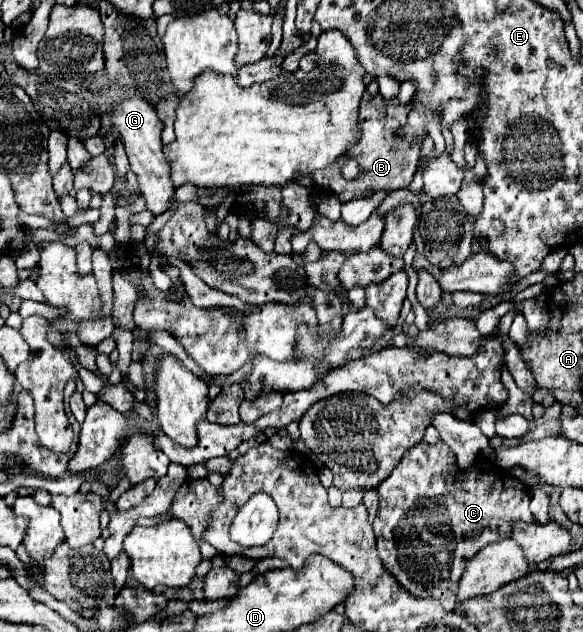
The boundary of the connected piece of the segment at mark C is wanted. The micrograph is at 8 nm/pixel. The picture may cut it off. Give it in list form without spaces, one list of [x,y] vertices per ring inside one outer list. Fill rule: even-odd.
[[[425,441],[413,445],[393,469],[391,477],[379,485],[377,493],[379,511],[373,521],[373,531],[377,537],[379,559],[407,593],[413,593],[413,597],[419,599],[435,599],[447,611],[457,607],[459,577],[463,575],[465,563],[485,545],[511,537],[509,529],[513,521],[535,521],[529,511],[531,489],[525,483],[499,469],[481,469],[479,465],[461,471],[457,465],[451,465],[451,449],[447,449],[443,441],[435,445],[427,445]]]

